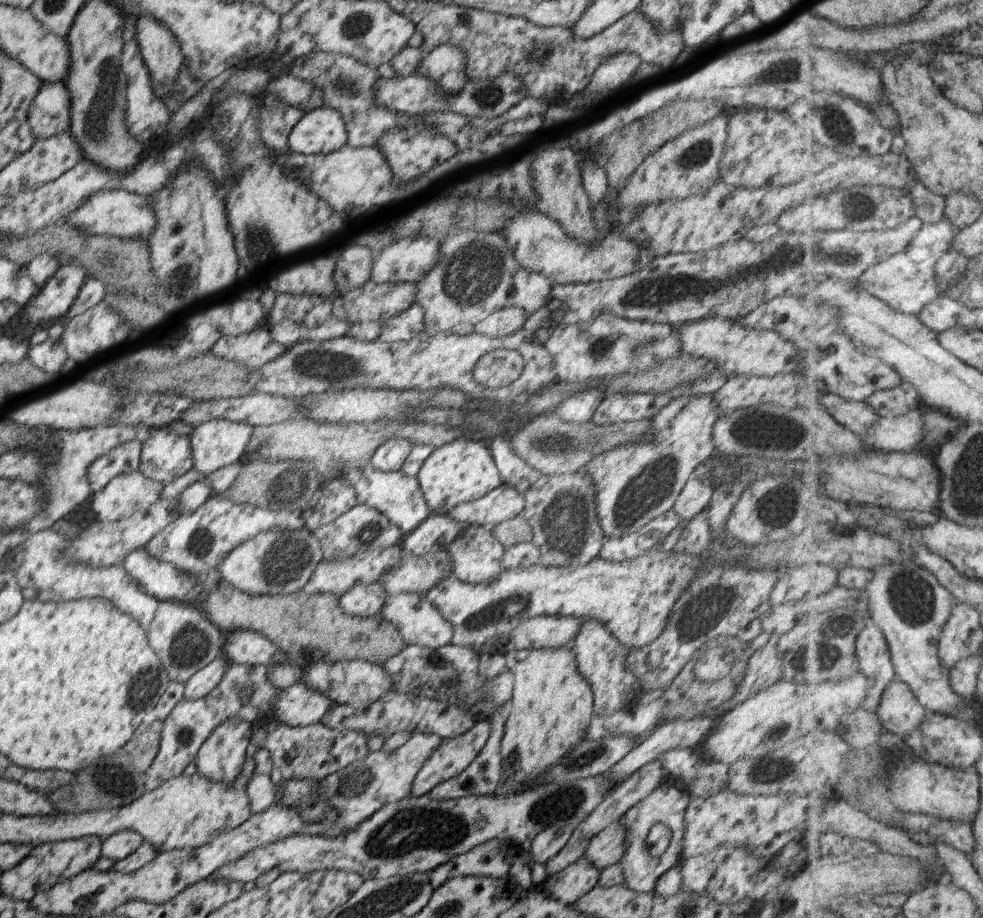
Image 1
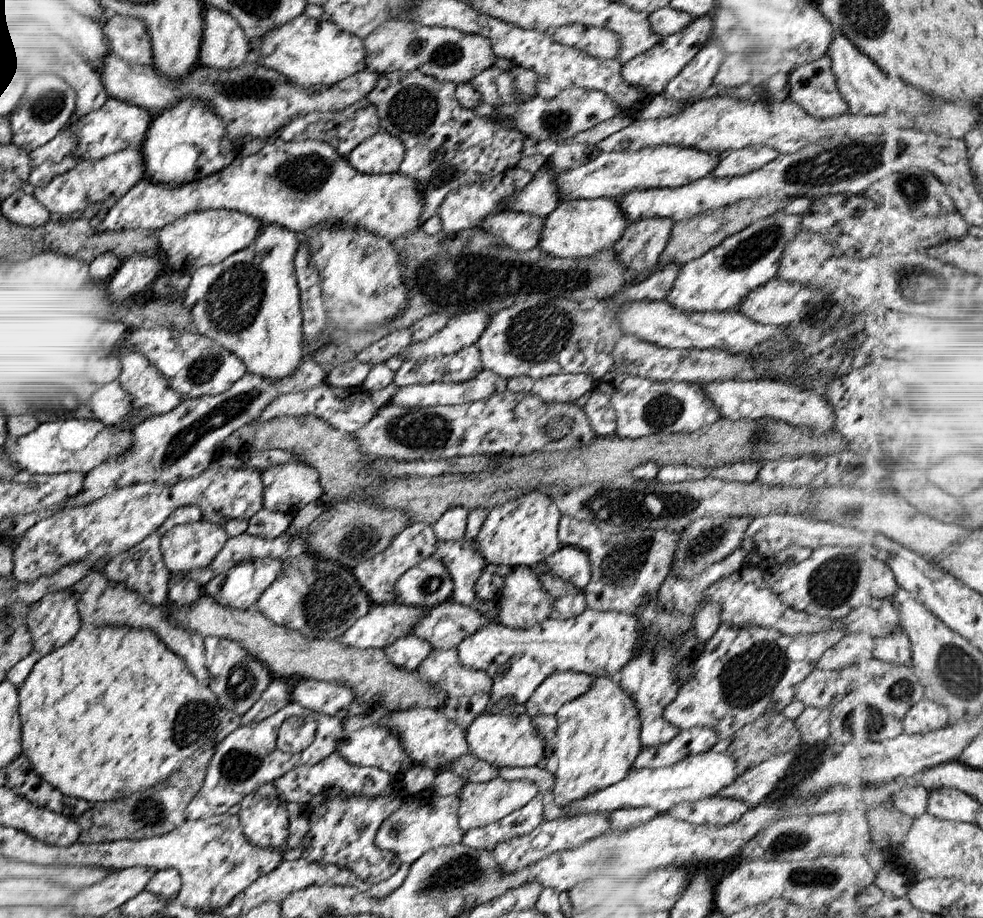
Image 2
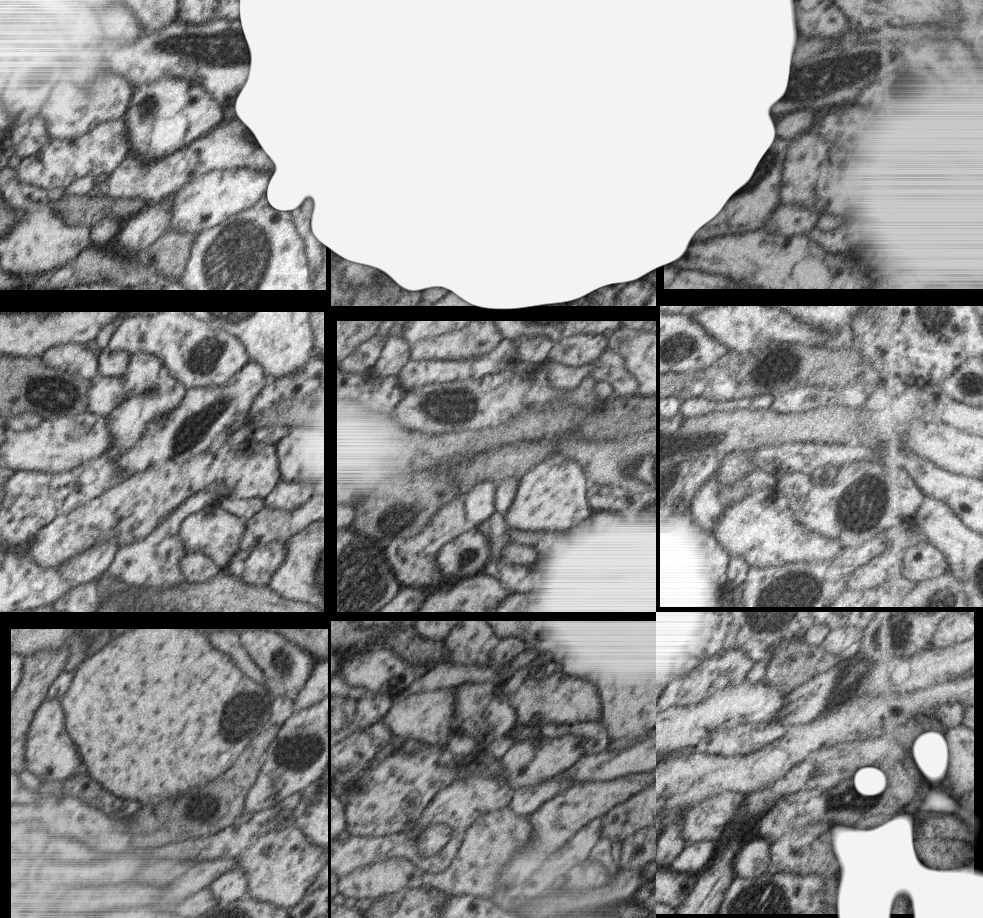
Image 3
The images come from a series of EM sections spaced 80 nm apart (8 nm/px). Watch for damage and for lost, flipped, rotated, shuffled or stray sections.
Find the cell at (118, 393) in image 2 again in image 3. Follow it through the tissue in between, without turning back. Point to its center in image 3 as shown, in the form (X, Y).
(106, 394)

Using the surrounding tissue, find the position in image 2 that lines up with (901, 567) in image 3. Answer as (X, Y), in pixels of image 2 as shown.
(868, 650)

